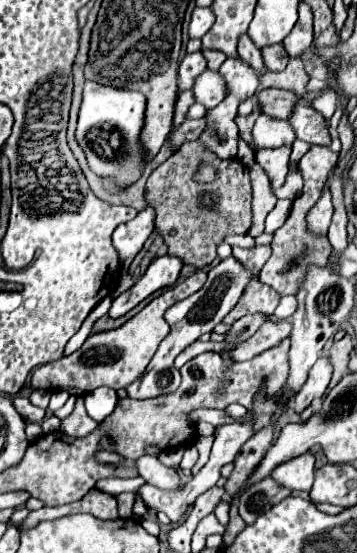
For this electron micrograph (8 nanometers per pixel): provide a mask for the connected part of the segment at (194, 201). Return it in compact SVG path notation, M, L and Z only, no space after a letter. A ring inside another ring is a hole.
M198 141L184 143L148 177L146 201L156 209L156 227L168 245L168 253L198 269L214 261L216 247L226 235L246 233L252 225L252 185L248 169L240 161L220 161ZM198 163L216 165L218 179L206 185L196 183L192 177Z

